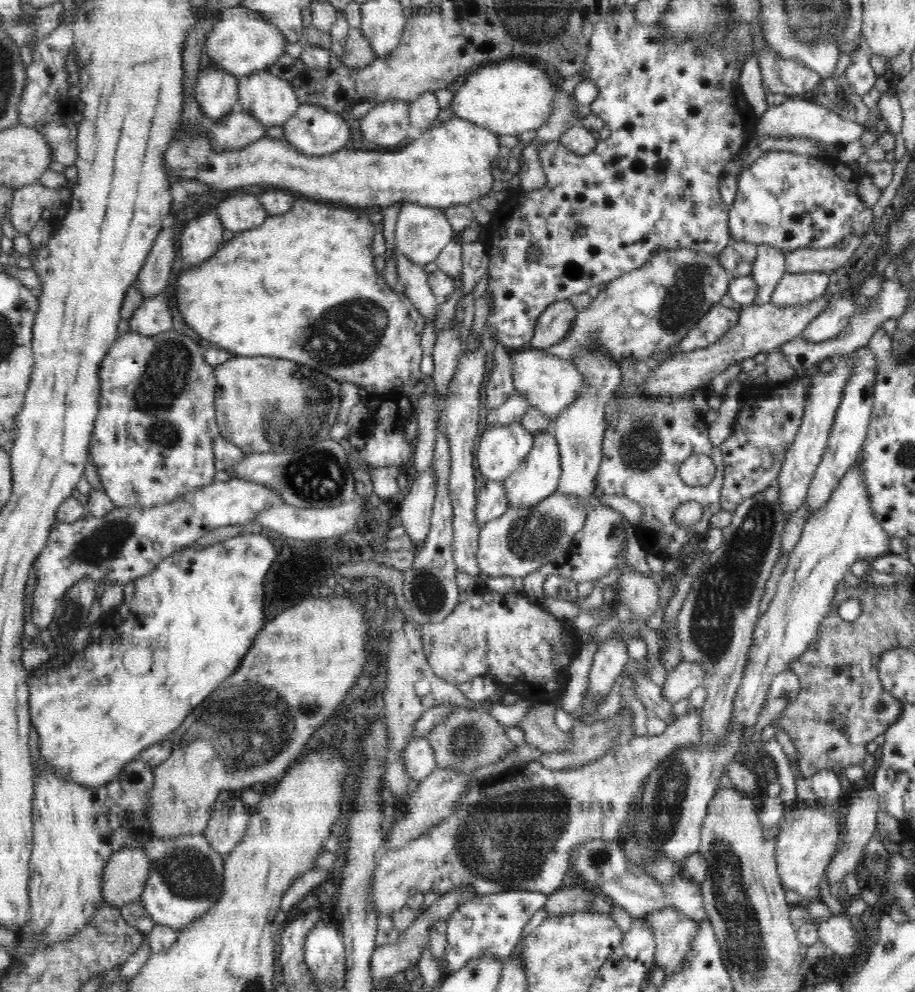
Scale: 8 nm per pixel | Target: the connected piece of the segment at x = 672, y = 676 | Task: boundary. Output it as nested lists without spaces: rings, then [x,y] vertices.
[[[683,660],[667,672],[662,691],[673,705],[687,698],[697,686],[703,686],[707,678],[704,662],[686,662]]]

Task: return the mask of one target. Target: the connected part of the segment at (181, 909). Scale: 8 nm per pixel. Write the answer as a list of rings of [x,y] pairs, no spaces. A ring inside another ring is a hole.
[[[204,834],[180,835],[174,839],[152,836],[143,849],[151,867],[139,900],[156,925],[179,930],[218,902],[223,891],[225,856],[210,846]]]

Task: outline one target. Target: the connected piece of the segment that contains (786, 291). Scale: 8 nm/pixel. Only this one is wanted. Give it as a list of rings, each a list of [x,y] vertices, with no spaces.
[[[786,273],[774,288],[770,301],[778,306],[801,305],[821,297],[830,284],[829,273]]]

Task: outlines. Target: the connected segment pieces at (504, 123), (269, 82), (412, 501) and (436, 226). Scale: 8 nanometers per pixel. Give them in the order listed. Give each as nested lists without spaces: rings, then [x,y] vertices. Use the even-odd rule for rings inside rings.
[[[500,62],[467,75],[466,82],[454,94],[448,109],[455,117],[490,130],[499,136],[538,131],[550,119],[558,84],[548,78],[544,68],[526,62]]]
[[[254,71],[248,76],[239,77],[237,108],[254,116],[268,128],[283,126],[298,110],[301,102],[288,81],[266,71]]]
[[[431,467],[416,478],[400,504],[401,525],[415,550],[428,538],[436,494],[436,476]]]
[[[412,202],[402,203],[395,225],[396,250],[406,256],[414,265],[424,267],[438,259],[442,248],[458,235],[451,227],[444,208],[420,206]]]

